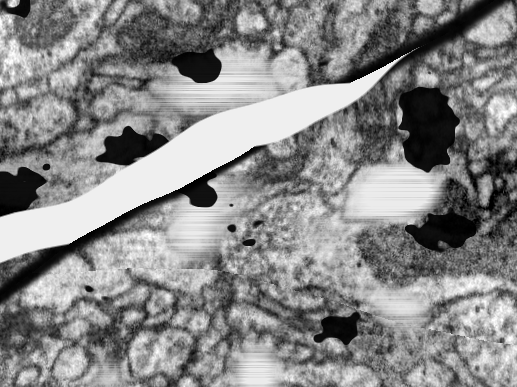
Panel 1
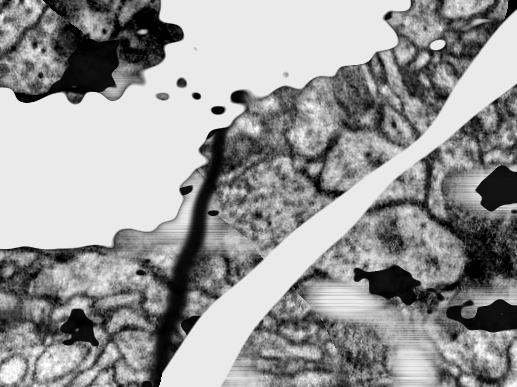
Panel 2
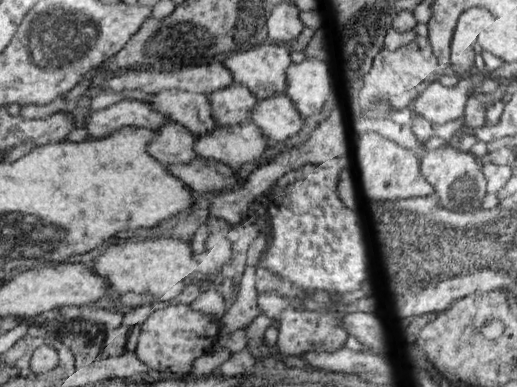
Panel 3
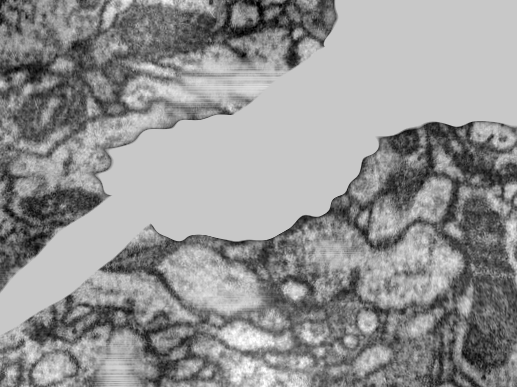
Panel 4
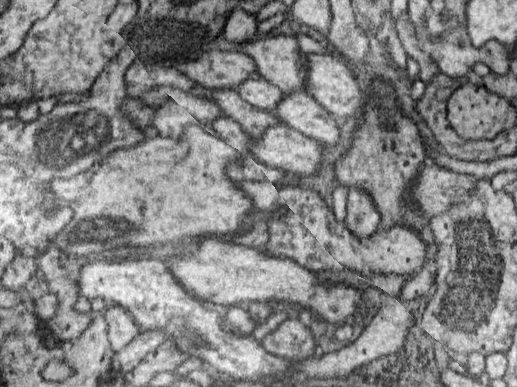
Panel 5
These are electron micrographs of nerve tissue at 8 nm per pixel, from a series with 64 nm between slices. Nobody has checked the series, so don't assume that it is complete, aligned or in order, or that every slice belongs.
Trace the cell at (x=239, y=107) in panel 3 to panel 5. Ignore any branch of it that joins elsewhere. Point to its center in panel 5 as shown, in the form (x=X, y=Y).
(x=257, y=93)

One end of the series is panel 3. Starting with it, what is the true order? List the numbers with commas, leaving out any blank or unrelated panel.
3, 1, 2, 4, 5

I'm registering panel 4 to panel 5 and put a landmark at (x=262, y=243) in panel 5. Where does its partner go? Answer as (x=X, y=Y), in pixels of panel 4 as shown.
(x=269, y=259)

